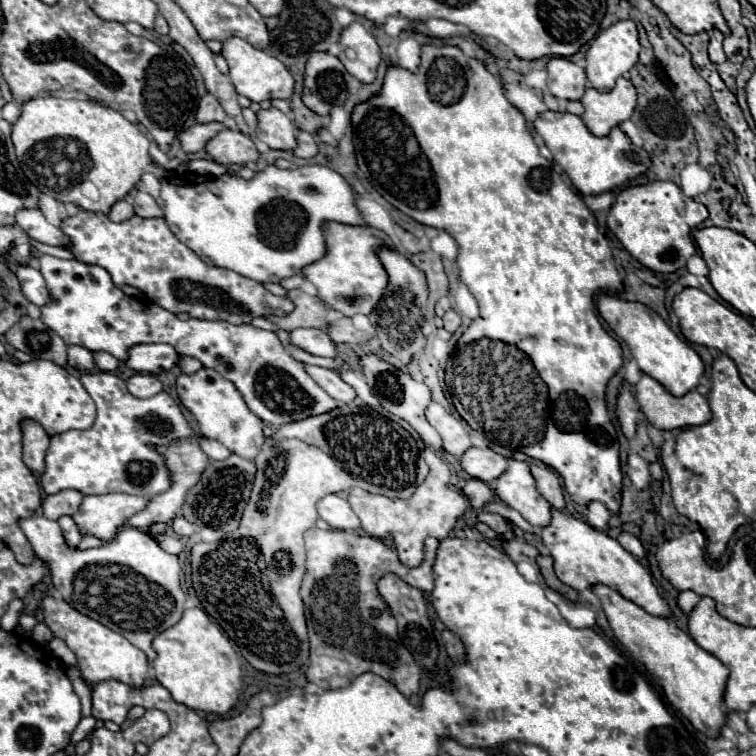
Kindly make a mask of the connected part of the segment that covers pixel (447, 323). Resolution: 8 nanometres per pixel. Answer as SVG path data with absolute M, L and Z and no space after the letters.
M452 309L446 311L446 315L444 315L442 319L444 319L444 329L450 331L450 333L454 333L454 331L460 327L460 323L462 323L462 321L460 321L460 315L458 315L456 311L452 311Z

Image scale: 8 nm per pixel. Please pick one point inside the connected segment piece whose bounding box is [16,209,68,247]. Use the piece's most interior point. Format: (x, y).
(32, 221)

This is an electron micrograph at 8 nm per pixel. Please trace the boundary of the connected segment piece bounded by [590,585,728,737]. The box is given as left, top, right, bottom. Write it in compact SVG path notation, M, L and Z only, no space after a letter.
M592 585L590 591L600 599L616 639L654 675L668 703L676 707L698 731L708 737L718 737L726 717L722 701L728 669L714 655L708 655L708 651L698 647L694 639L684 633L674 621L646 613L642 607L624 599L618 591L606 585Z

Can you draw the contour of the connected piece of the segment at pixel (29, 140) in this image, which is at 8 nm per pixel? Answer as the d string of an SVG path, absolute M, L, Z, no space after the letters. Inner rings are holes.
M36 97L26 101L22 115L12 129L12 143L26 177L42 193L62 203L74 203L84 210L96 213L108 213L118 199L134 189L142 173L152 171L158 177L166 175L166 171L152 161L148 153L148 139L140 133L140 129L124 119L118 111L102 107L94 101L56 97ZM70 139L82 143L92 159L93 167L79 184L80 175L72 171L72 163L64 153L64 147Z

